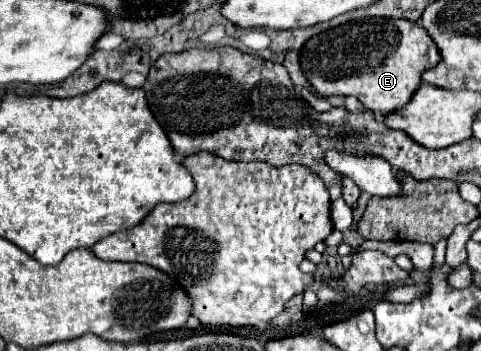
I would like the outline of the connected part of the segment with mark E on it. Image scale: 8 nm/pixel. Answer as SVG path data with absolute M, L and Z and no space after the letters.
M365 17L319 33L301 49L301 67L321 97L353 95L365 109L389 115L411 101L423 83L423 71L435 67L441 55L421 25L409 19Z

